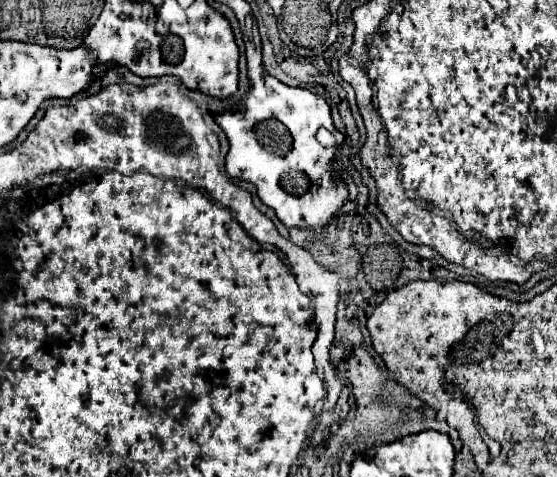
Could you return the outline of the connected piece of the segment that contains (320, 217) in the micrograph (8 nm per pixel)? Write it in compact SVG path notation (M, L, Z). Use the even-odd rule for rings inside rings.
M244 36L244 44L246 44L246 62L248 62L248 84L250 84L250 90L244 96L244 108L224 110L220 116L216 116L218 126L222 126L230 142L230 152L226 156L226 172L232 178L242 178L246 182L256 184L260 200L266 206L270 206L286 226L326 226L348 198L346 188L342 184L332 182L332 170L330 170L334 152L344 142L344 136L332 124L330 106L322 96L316 96L306 88L286 86L274 76L268 76L266 68L262 66L262 52L260 52L262 46L260 42L256 42L256 36L252 42L248 40L248 36ZM320 128L326 128L332 134L330 144L316 140Z

